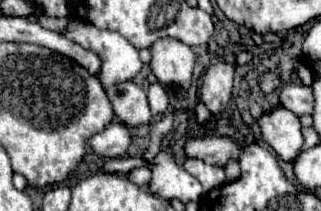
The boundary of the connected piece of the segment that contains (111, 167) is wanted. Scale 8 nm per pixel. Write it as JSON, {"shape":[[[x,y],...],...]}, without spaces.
{"shape":[[[118,157],[118,159],[108,159],[104,163],[104,171],[108,173],[128,173],[136,167],[152,167],[150,161],[142,159],[142,157]]]}

